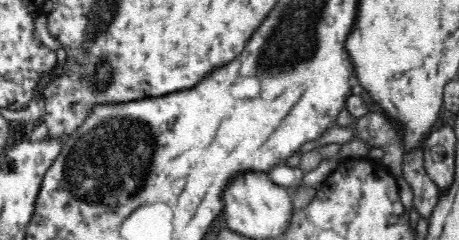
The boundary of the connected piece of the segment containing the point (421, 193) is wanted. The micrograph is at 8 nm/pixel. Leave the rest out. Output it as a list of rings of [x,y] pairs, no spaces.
[[[424,147],[403,156],[402,177],[413,189],[413,202],[420,218],[429,218],[440,197],[437,184],[427,175],[424,167]]]

